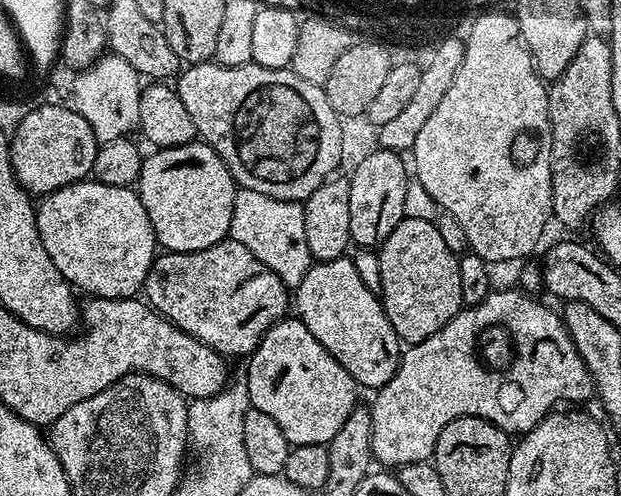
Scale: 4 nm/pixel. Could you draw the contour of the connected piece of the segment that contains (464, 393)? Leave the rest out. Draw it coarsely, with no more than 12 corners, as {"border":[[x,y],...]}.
{"border":[[513,288],[403,349],[372,458],[431,461],[454,418],[509,434],[593,399],[563,315]]}

